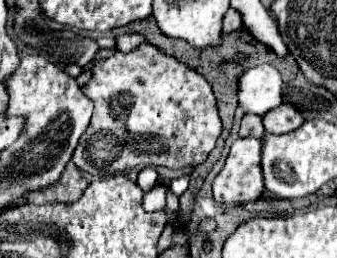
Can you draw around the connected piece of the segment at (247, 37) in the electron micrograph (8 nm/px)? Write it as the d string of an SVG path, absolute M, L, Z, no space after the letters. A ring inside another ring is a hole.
M146 17L146 19L134 21L134 23L126 25L126 27L114 29L114 35L118 35L118 33L144 33L146 39L148 39L148 43L152 43L154 47L162 49L164 53L176 57L178 61L186 63L190 69L202 73L202 75L210 81L210 85L212 85L212 89L214 89L214 93L216 93L218 111L220 111L220 119L222 119L224 129L222 129L222 135L218 137L216 147L214 147L212 153L208 155L208 159L206 159L204 163L200 163L198 167L194 167L194 171L192 171L192 179L190 179L190 187L188 187L188 191L180 197L180 221L186 223L186 221L190 219L192 203L194 203L194 197L196 197L196 193L198 193L198 187L202 187L204 173L208 173L208 171L212 169L212 165L218 161L218 157L220 157L220 153L222 153L222 147L224 147L224 141L226 141L228 135L230 135L230 127L232 127L232 119L234 119L234 111L236 111L236 107L238 107L234 81L236 81L242 73L246 73L246 69L252 69L254 65L262 65L262 63L270 63L270 65L274 65L278 59L276 59L276 55L272 53L272 49L266 47L266 45L262 45L258 39L254 39L252 33L250 33L248 29L240 29L240 31L234 31L234 33L230 33L230 35L224 35L224 37L222 37L222 41L224 41L224 53L200 53L198 49L194 49L194 47L188 45L186 41L182 41L182 39L178 41L178 39L174 39L174 37L164 35L164 33L158 29L158 25L154 23L154 17Z

